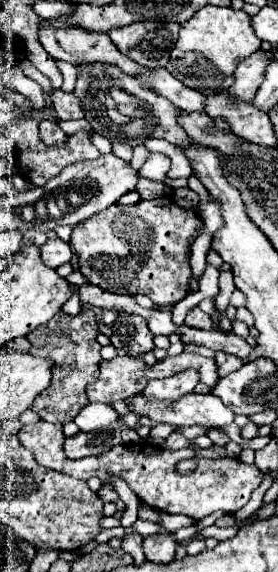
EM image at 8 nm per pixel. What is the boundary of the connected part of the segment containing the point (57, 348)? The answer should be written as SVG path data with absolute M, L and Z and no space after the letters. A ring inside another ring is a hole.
M82 307L78 315L68 315L60 311L54 315L48 325L36 327L26 335L32 343L32 355L50 359L52 365L52 381L50 385L34 399L32 411L40 415L42 421L48 423L70 423L74 417L88 405L86 387L94 383L100 375L100 343L96 341L100 325L100 315L96 315L90 307Z

